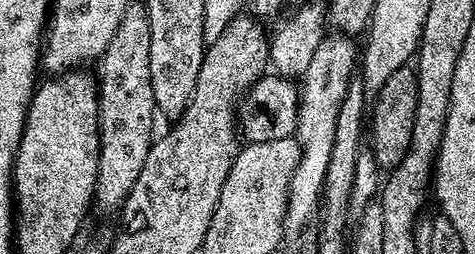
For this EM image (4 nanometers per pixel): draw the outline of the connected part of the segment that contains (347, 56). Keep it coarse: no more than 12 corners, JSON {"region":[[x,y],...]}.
{"region":[[323,37],[300,78],[287,238],[320,205],[359,50]]}

